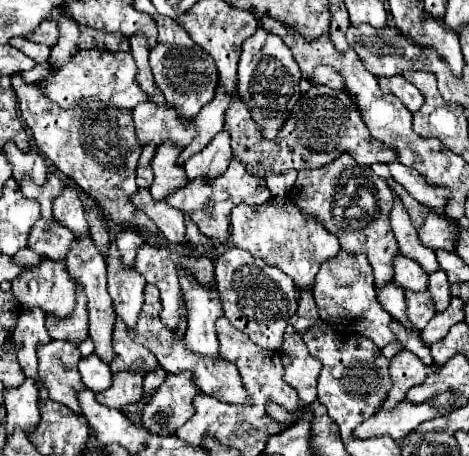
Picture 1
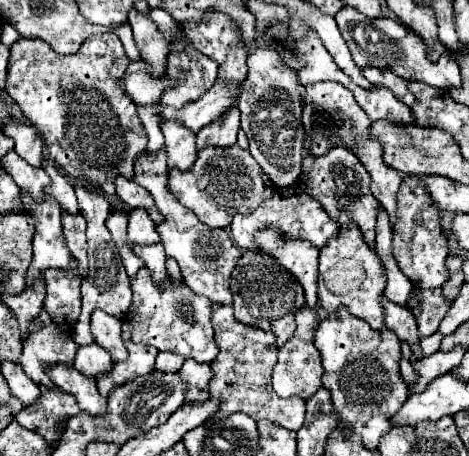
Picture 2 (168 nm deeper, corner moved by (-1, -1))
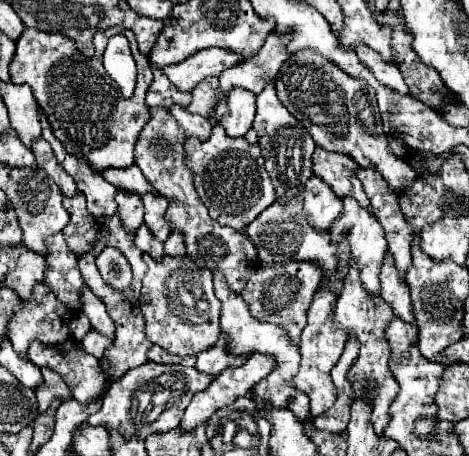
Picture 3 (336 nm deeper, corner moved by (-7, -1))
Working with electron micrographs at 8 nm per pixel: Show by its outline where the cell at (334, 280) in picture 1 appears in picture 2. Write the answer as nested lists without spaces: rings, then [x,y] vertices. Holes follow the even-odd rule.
[[[343,224],[339,234],[321,248],[319,256],[319,302],[329,314],[345,306],[353,316],[369,322],[371,328],[383,326],[383,308],[379,296],[385,290],[385,268],[375,252],[367,246],[357,224]]]

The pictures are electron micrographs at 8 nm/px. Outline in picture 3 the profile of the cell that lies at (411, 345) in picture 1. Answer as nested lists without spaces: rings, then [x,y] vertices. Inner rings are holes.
[[[387,252],[383,268],[381,268],[381,298],[393,308],[395,316],[403,322],[415,324],[415,316],[411,312],[411,300],[409,300],[409,288],[399,278],[399,272],[395,272],[391,254]]]

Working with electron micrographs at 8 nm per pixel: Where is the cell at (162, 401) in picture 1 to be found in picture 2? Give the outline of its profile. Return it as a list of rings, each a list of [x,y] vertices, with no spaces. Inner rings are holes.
[[[185,360],[181,368],[181,378],[189,384],[185,400],[201,402],[209,398],[209,380],[213,378],[213,370],[209,364],[197,364],[195,360]]]

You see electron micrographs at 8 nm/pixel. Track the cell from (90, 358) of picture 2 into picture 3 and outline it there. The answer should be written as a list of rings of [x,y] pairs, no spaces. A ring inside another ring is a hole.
[[[91,330],[91,332],[83,338],[83,342],[81,342],[83,350],[85,350],[85,352],[89,352],[91,356],[95,356],[97,360],[101,360],[101,358],[103,358],[105,350],[107,350],[111,344],[113,344],[113,342],[111,342],[109,338],[101,336],[101,334],[99,334],[99,332],[95,332],[95,330]]]

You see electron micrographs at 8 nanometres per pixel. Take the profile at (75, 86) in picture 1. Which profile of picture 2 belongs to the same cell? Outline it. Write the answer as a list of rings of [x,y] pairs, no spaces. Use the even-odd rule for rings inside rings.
[[[133,62],[129,64],[127,72],[125,72],[125,86],[127,86],[127,94],[133,98],[133,102],[137,106],[151,106],[151,104],[159,104],[161,96],[165,90],[173,88],[173,80],[161,76],[161,78],[153,78],[151,76],[151,66],[147,62]]]

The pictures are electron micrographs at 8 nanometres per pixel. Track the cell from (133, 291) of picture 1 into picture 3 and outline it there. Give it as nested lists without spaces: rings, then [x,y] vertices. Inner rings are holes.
[[[117,190],[115,202],[117,202],[117,212],[119,212],[123,228],[127,228],[127,232],[135,234],[137,228],[143,224],[143,202],[141,202],[141,198],[135,194],[127,194],[123,190]]]

